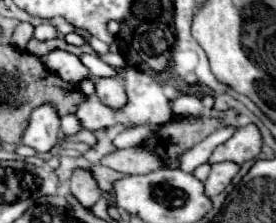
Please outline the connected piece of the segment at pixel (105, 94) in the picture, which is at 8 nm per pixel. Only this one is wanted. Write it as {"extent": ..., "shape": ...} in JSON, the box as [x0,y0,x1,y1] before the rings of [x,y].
{"extent":[95,77,127,109],"shape":[[[109,77],[109,79],[95,79],[95,91],[97,97],[101,99],[103,105],[109,105],[111,109],[121,109],[121,105],[125,105],[127,95],[125,95],[125,87],[123,81],[117,77]]]}

